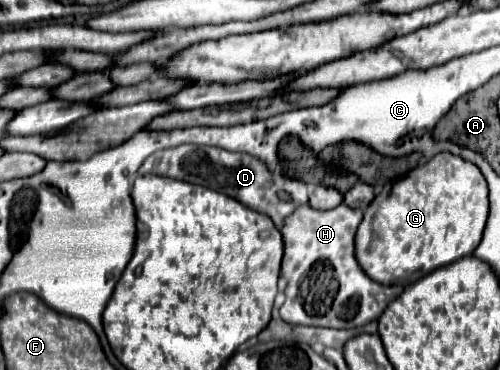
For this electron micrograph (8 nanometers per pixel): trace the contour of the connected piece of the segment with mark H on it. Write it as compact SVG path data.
M302 204L302 208L296 208L296 212L286 218L280 230L286 246L282 274L288 280L286 300L280 308L284 322L326 328L356 328L380 318L386 306L402 294L402 286L382 286L370 280L358 264L354 250L362 214L362 210L346 204L326 212L318 212L310 208L310 204Z

